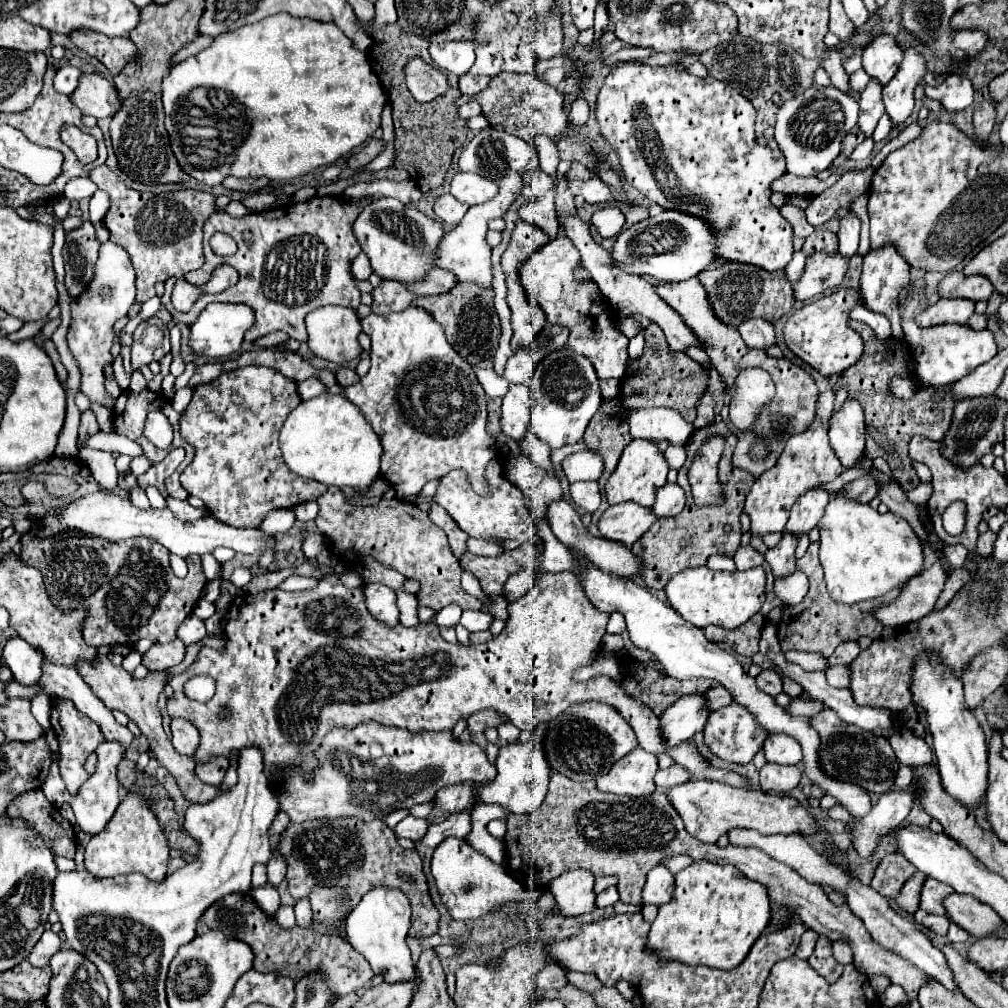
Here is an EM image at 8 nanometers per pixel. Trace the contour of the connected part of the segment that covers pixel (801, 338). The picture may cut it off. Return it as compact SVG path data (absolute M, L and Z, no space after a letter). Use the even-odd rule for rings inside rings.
M840 288L830 296L816 298L814 302L804 304L802 308L792 312L784 326L786 346L824 376L846 370L862 356L864 348L862 338L848 324L850 310L856 308L856 304L862 304L862 294L858 292L858 288Z

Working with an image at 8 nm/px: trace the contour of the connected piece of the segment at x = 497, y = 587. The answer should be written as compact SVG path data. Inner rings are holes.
M526 546L514 552L504 552L500 556L488 558L488 556L476 556L472 552L462 554L462 570L470 572L480 580L480 586L488 594L502 594L502 586L508 580L510 574L518 572L524 566L532 566L532 560L536 556L532 554L532 548Z

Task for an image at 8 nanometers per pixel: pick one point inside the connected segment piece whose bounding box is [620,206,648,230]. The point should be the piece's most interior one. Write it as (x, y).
(634, 214)

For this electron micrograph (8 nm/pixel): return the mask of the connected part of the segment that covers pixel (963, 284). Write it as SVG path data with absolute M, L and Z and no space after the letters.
M948 272L940 282L942 298L970 298L970 300L988 300L994 292L994 286L986 276L962 276L962 272Z

